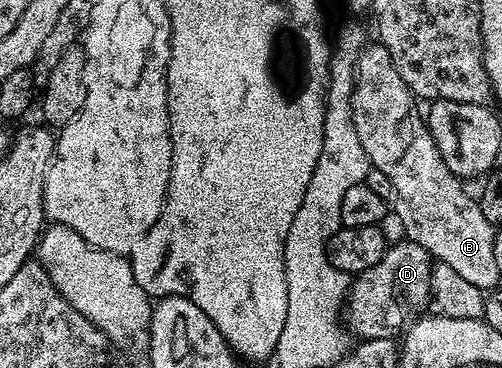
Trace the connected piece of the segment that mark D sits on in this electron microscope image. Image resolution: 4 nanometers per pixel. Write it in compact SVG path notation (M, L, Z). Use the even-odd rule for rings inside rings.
M405 238L399 243L385 247L382 258L374 262L370 270L359 273L351 281L346 293L347 331L360 340L391 337L396 334L392 332L398 331L400 327L401 331L409 319L408 308L420 308L432 299L430 274L433 263L428 251L413 240ZM400 300L405 305L400 304Z

